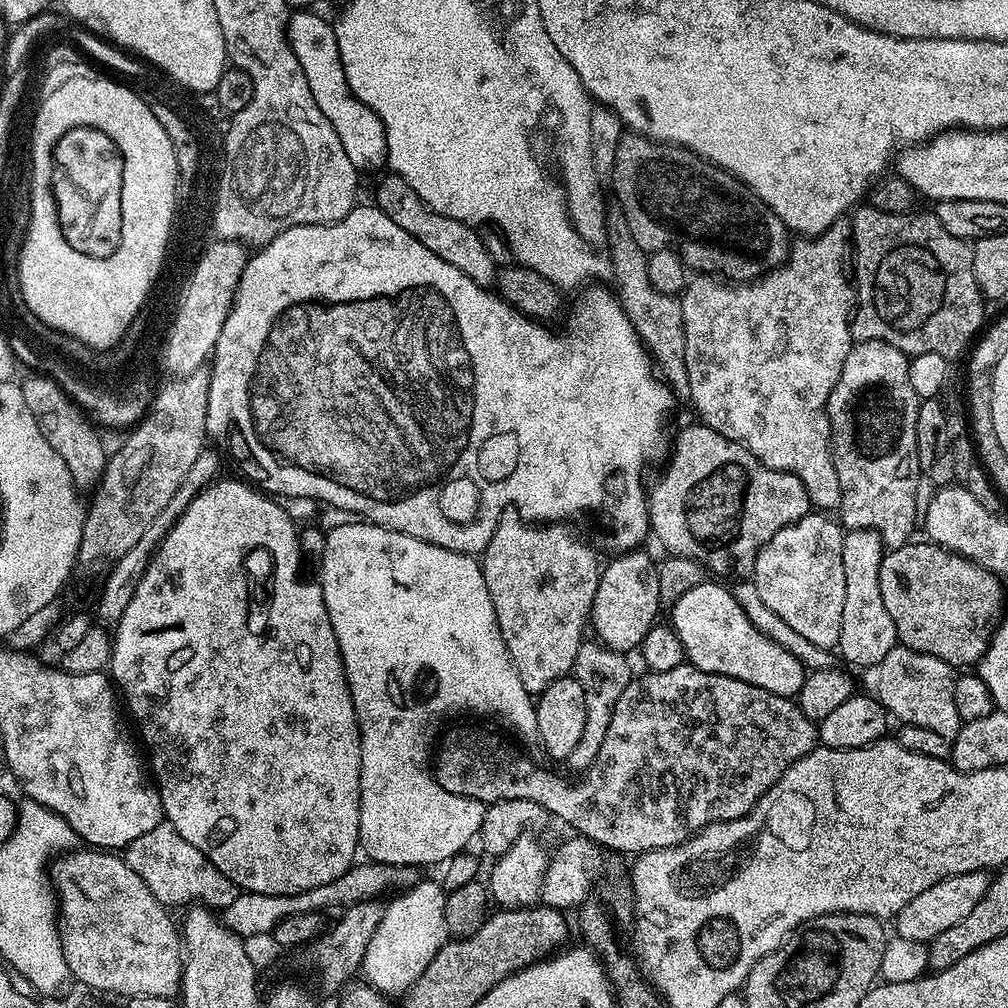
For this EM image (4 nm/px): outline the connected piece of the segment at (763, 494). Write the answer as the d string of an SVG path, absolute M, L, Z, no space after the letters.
M695 422L689 428L684 428L680 433L675 433L674 443L670 448L670 455L667 457L666 463L663 465L664 473L660 476L660 481L656 484L656 489L647 493L648 502L648 522L650 525L651 535L660 539L660 544L665 549L665 553L674 556L685 556L686 558L694 558L700 564L703 564L709 573L712 572L713 577L724 578L720 576L740 576L736 578L751 577L752 567L756 565L756 555L760 553L760 548L766 546L766 542L770 542L770 538L774 538L774 534L778 534L778 530L782 530L786 526L790 526L794 522L798 522L804 516L809 515L813 511L814 505L806 486L802 486L802 482L794 474L783 472L782 470L774 470L770 466L766 466L754 454L750 454L750 450L746 450L741 444L735 444L733 440L727 440L722 434L718 434L713 428L709 428L703 422Z

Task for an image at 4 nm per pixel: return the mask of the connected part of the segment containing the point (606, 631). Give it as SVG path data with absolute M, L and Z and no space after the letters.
M624 550L617 560L603 565L598 582L598 594L594 594L590 628L595 639L615 652L625 654L639 649L642 638L657 623L656 616L662 611L658 594L658 564L644 553L644 550Z

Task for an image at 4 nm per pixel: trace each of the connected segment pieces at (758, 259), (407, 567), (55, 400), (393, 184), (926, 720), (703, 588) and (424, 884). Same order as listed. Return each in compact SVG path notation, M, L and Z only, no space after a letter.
M626 134L618 142L618 154L610 173L619 211L624 213L634 242L645 252L663 252L679 246L680 261L696 274L715 274L728 282L759 280L788 258L790 233L784 223L757 201L742 181L679 144L665 144L645 136Z
M356 522L360 524L340 524L337 528L328 528L326 532L326 550L320 564L318 583L324 592L326 610L330 614L330 626L334 626L334 638L338 638L338 650L342 654L346 682L350 698L354 702L356 721L360 727L360 848L369 861L377 864L407 864L425 866L424 864L443 865L454 856L461 855L468 843L477 839L484 809L481 800L471 800L458 794L450 794L438 786L435 775L430 771L430 744L428 736L437 735L436 727L440 720L452 716L455 712L477 712L480 716L497 716L508 728L513 728L520 736L536 736L538 718L533 693L522 686L518 670L502 642L494 606L486 590L486 578L481 561L475 555L466 552L446 550L437 544L414 538L410 534L395 532L393 528L384 528L381 524Z
M32 374L28 381L20 384L22 394L26 398L26 406L36 422L38 429L46 441L54 448L54 452L66 462L66 470L70 470L70 478L77 489L95 489L104 475L104 467L108 464L109 453L104 452L104 444L100 441L97 425L86 415L52 379L43 374Z
M388 174L388 177L376 188L375 207L380 208L386 214L390 222L398 222L406 234L418 238L426 250L434 250L438 258L450 262L450 266L458 266L466 278L470 278L475 284L492 286L497 283L498 263L492 257L490 249L484 245L484 240L479 236L477 229L471 224L463 224L454 218L446 218L438 214L407 184L402 177L395 174Z
M897 646L882 658L880 664L875 665L876 689L875 695L878 697L884 709L888 711L889 717L895 718L900 724L913 724L914 726L923 726L926 730L934 730L942 734L942 738L953 740L958 734L961 726L961 718L958 709L954 707L954 682L956 676L951 664L942 662L930 654L922 654L918 650L910 650L903 646Z
M705 582L694 586L694 590L686 590L670 608L670 623L678 638L682 638L687 663L707 672L750 682L750 686L758 686L770 694L795 698L802 690L806 675L804 664L798 662L790 650L782 650L778 642L756 629L731 591L720 585L723 583L712 583L716 584Z
M424 878L419 884L401 891L397 895L400 897L385 907L382 920L364 952L362 975L373 988L385 994L404 994L414 982L418 982L426 966L430 966L434 954L438 954L440 947L449 939L444 909L445 895L437 881L435 884Z

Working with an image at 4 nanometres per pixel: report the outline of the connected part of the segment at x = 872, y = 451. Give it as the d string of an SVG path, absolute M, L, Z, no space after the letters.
M881 340L853 343L850 354L846 354L842 374L828 399L832 461L840 487L839 523L848 530L872 528L880 535L888 550L909 543L913 539L912 531L918 528L916 495L922 473L918 462L916 423L921 399L918 394L914 394L914 386L910 386L908 361L909 357L902 350Z

